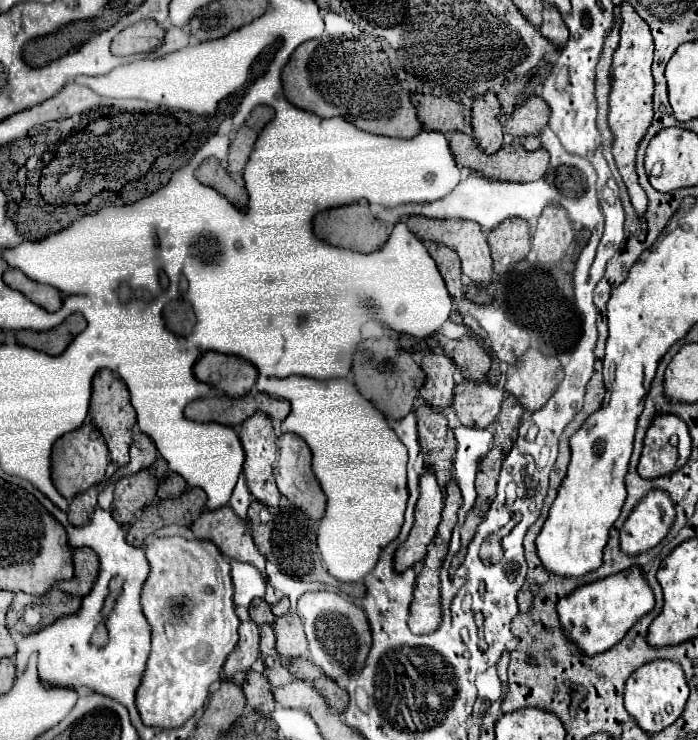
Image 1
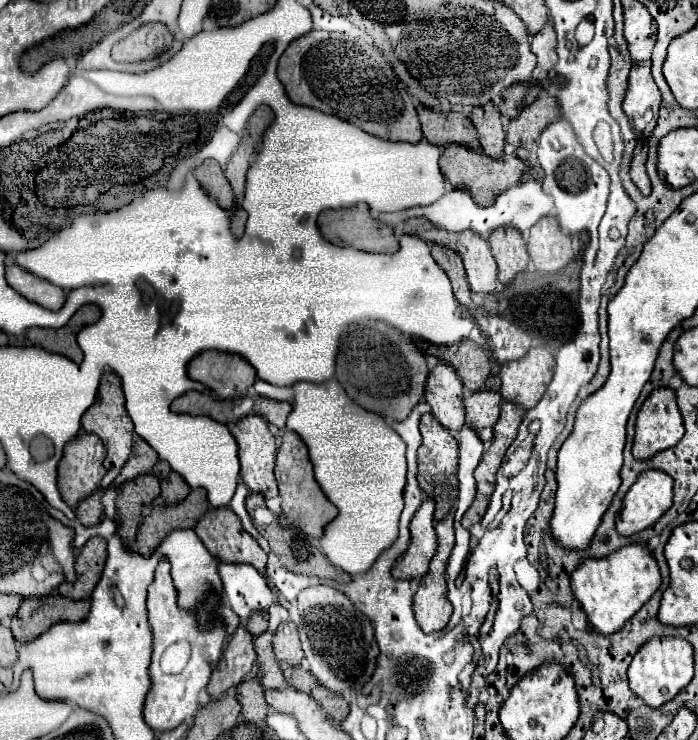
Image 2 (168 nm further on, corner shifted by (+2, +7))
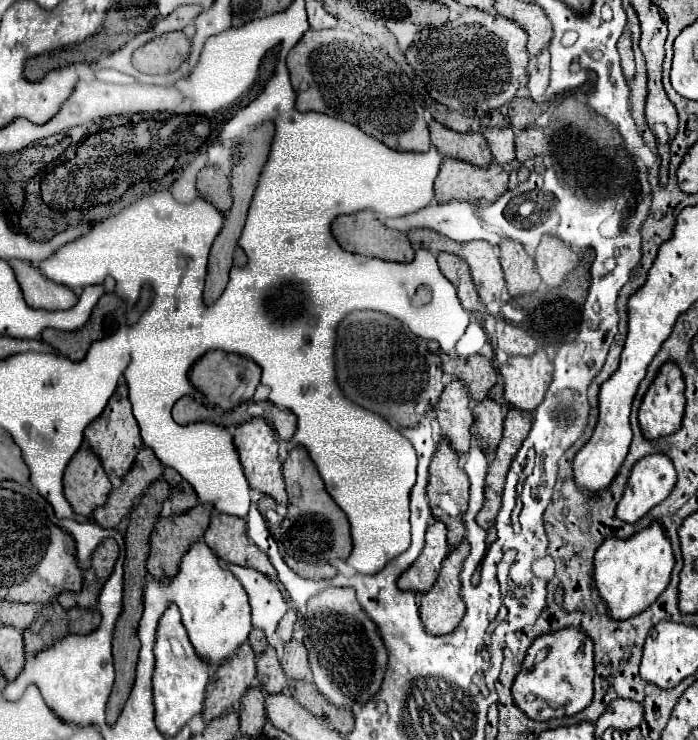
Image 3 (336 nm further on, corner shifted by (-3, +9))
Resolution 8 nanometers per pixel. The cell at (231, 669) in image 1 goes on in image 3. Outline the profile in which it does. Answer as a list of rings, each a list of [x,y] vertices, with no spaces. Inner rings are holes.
[[[245,642],[213,672],[205,696],[205,722],[211,722],[213,718],[221,716],[223,710],[231,708],[247,692],[255,674],[255,652],[251,644]]]

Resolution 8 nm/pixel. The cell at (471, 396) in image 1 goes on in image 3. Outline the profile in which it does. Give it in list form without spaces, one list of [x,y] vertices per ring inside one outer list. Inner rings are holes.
[[[485,398],[473,406],[473,418],[475,418],[473,430],[477,432],[481,446],[485,446],[485,454],[493,454],[503,436],[501,432],[505,416],[501,404],[491,398]]]

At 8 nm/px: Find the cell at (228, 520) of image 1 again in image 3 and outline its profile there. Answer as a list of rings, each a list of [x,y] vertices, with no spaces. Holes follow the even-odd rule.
[[[213,514],[211,524],[205,532],[207,546],[225,562],[249,566],[265,576],[269,576],[273,582],[277,580],[277,574],[273,570],[273,564],[269,562],[267,554],[261,552],[249,538],[247,538],[247,524],[239,516],[229,514]]]

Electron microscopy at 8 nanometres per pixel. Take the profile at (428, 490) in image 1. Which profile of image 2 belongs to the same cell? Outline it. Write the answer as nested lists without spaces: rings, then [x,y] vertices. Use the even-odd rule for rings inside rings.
[[[428,498],[420,512],[414,514],[410,522],[410,546],[406,554],[392,568],[396,580],[414,580],[422,578],[428,572],[428,564],[436,554],[436,532],[434,532],[434,502]]]

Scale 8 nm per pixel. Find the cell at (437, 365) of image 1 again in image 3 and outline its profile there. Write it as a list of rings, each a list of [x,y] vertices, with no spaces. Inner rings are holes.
[[[451,380],[435,404],[441,432],[459,454],[465,454],[471,442],[469,428],[473,424],[473,414],[469,402],[471,398],[467,386],[461,380]]]

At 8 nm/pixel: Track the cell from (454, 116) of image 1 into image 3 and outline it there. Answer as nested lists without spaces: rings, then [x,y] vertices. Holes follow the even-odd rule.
[[[437,120],[429,122],[429,132],[431,132],[431,142],[443,156],[467,160],[477,166],[487,166],[493,158],[485,136],[479,132],[461,134],[461,132],[449,130],[447,126],[439,124]]]

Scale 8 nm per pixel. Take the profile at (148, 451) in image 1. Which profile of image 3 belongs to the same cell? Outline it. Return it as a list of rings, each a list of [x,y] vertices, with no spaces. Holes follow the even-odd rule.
[[[141,448],[135,458],[135,464],[123,476],[121,486],[109,494],[103,506],[93,510],[91,514],[93,522],[99,524],[101,528],[115,528],[133,508],[133,502],[137,502],[141,494],[147,490],[147,486],[153,484],[157,478],[161,478],[161,474],[163,474],[163,464],[153,454],[153,450]]]

